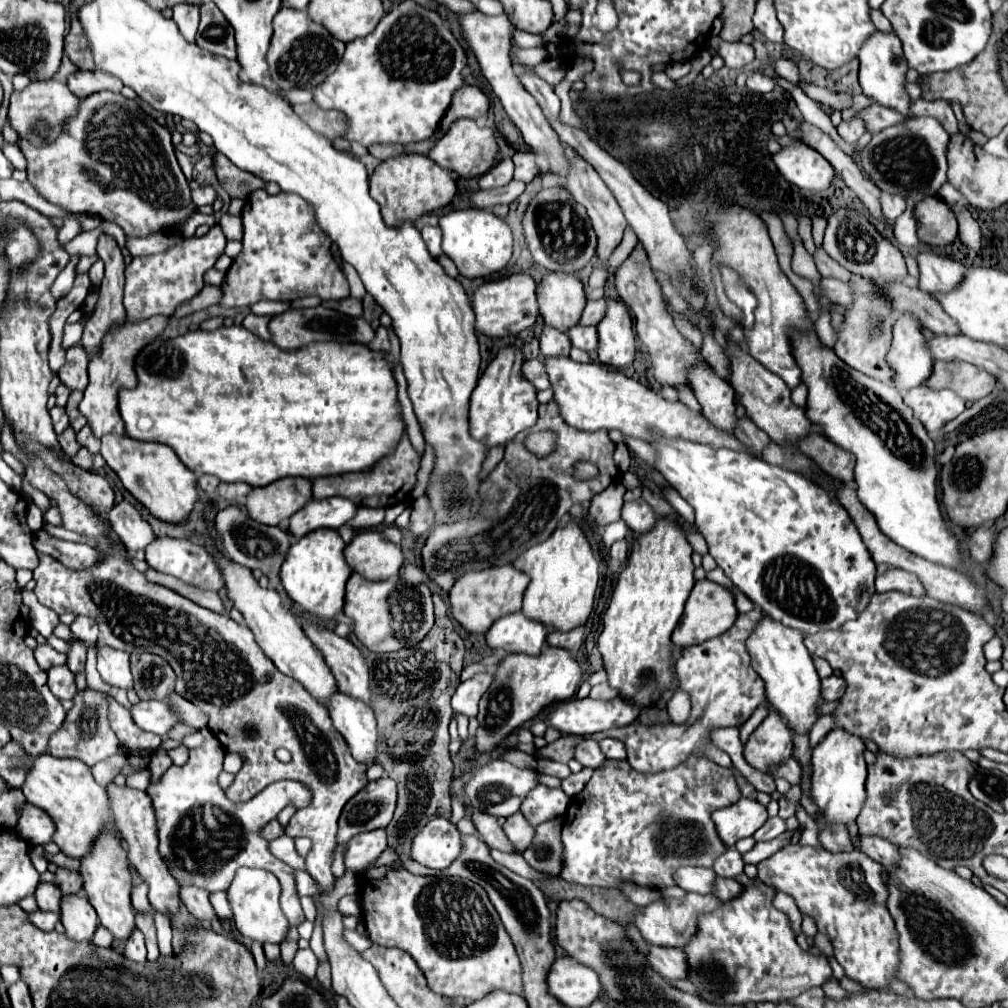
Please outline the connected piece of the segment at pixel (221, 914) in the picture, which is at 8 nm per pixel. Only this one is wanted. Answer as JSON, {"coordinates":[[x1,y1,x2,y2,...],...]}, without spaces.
{"coordinates":[[210,893,210,903,212,903,218,919,230,919,232,921,232,911,230,911,230,903,226,899,226,893]]}

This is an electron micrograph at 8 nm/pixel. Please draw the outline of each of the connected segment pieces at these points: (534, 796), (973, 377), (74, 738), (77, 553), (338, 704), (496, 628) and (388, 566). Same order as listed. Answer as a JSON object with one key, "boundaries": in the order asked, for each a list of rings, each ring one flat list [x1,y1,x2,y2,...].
{"boundaries":[[[540,785,526,795,520,811,530,825,540,825,558,815,564,815,568,809,568,803,570,803,570,797,560,787,550,789,546,785,544,787]],[[934,361,926,385,930,389,952,389,964,397,964,401,978,401,992,393,996,379,970,363]],[[84,689,78,691,76,697,72,699,72,709,66,713,64,725,52,733,48,741,48,753,54,757,74,757,84,761,88,767,92,767,98,761,108,759,110,755,118,753,118,739,116,733,112,733,108,725,108,699,106,693,96,691,96,689]],[[44,531,34,533,34,547,46,555,56,557,56,561,60,561,70,569,90,569,92,565,100,563,100,555,92,547,82,543,62,541,62,539,50,537]],[[336,693,332,701,330,717,334,727,344,735,354,757,362,763,376,763,376,717,368,705,348,697,346,693]],[[512,613,498,619,486,633,486,645,490,649,504,649,506,653,538,655,546,643,546,627,538,621]],[[360,531,344,549,348,567,370,581,394,577,402,567,400,545,388,541,380,531]]]}

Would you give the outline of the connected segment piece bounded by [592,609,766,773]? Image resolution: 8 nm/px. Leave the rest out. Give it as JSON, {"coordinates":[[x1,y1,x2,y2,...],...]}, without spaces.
{"coordinates":[[762,609,738,613,738,619,732,625,732,629,682,651,682,657,674,663,674,673,680,691,686,691,692,703,690,717,682,725,678,723,642,725,638,735,638,727,636,727,638,723,632,723,630,727,612,728,608,731,608,735,592,733,592,737,594,739,616,737,624,741,627,760,631,767,640,773,656,773,656,771,672,769,682,761,686,761,694,751,702,751,702,749,706,749,710,761,734,769,728,753,720,751,710,743,710,733,720,727,742,725,754,713,754,709,766,699,764,681,750,667,750,657,746,651,746,639,752,633,754,625,762,619,762,615,764,615]]}

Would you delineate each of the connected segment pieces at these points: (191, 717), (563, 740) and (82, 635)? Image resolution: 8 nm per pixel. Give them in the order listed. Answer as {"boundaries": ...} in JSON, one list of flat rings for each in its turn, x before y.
{"boundaries":[[[172,693,172,695,168,697,168,703,170,703,170,707,172,707,174,711,178,711,178,715,182,717,182,721,184,721,186,725,192,725,192,727,196,727,196,729,202,729,202,727,208,725,208,715,202,713,200,707,192,705,192,703,186,701,184,697]],[[560,737,558,741,546,745,544,749,538,749,538,757,546,757,546,759,554,759,560,763,568,763,574,757,574,747,576,741,580,741,580,737]],[[80,615,80,617,70,625,70,629,72,629,72,633,74,633,78,639,86,641,88,645,96,643,98,625,96,625,96,621,92,621,92,617,82,617,82,615]]]}

